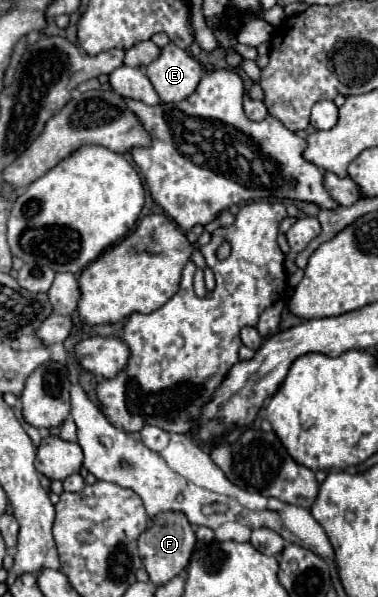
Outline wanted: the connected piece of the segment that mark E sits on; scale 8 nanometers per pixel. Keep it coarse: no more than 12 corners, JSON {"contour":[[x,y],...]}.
{"contour":[[175,43],[147,67],[163,103],[183,101],[201,65]]}

